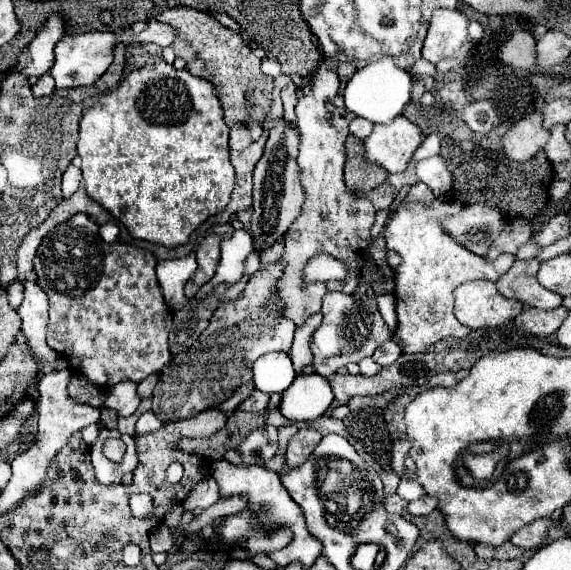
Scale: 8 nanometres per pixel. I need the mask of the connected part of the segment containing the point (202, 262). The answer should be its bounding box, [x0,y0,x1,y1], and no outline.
[185,234,223,298]

